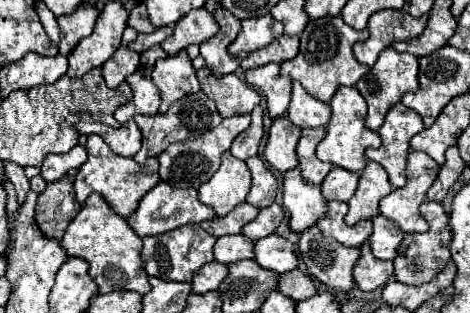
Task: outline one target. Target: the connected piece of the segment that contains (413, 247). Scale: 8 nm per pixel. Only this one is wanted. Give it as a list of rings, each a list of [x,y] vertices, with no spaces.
[[[424,202],[420,206],[420,214],[430,224],[430,230],[424,232],[424,234],[406,234],[402,244],[398,246],[398,252],[396,252],[396,258],[394,258],[396,280],[402,282],[402,284],[410,284],[410,286],[420,286],[420,284],[434,280],[434,276],[450,262],[448,246],[450,246],[450,240],[452,240],[452,232],[450,232],[448,216],[446,216],[442,204]]]

